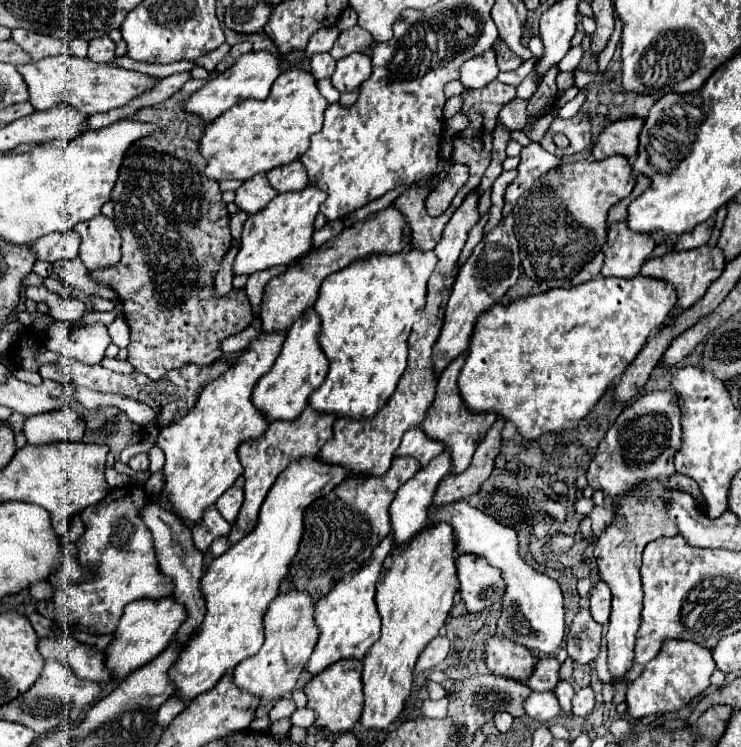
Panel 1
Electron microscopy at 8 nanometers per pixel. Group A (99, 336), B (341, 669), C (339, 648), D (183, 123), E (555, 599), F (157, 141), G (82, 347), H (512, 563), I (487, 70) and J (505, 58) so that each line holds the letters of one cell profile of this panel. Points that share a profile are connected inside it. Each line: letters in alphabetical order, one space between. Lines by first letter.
A G
B
C
D F
E H
I
J

